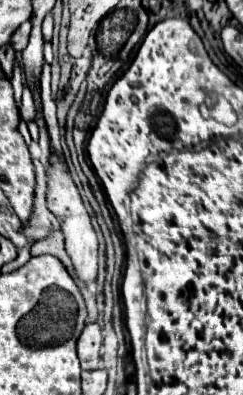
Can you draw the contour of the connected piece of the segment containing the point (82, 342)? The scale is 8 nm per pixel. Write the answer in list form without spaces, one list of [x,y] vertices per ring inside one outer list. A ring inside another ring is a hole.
[[[86,324],[80,338],[78,338],[78,358],[82,362],[82,370],[96,370],[100,366],[100,326]]]

